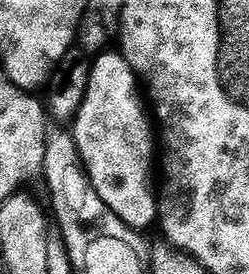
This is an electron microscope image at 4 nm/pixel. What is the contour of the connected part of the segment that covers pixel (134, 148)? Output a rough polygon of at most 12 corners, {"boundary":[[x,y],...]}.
{"boundary":[[90,61],[68,130],[131,229],[158,216],[156,141],[126,61]]}

